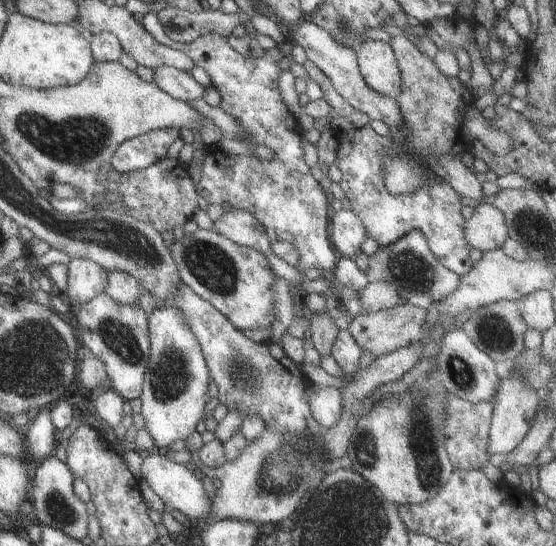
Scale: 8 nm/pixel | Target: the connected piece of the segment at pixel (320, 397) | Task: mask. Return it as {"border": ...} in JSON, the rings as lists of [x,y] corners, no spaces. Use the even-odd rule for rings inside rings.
{"border":[[[315,386],[312,394],[308,395],[308,410],[312,419],[325,430],[334,427],[342,412],[342,396],[332,386]]]}

